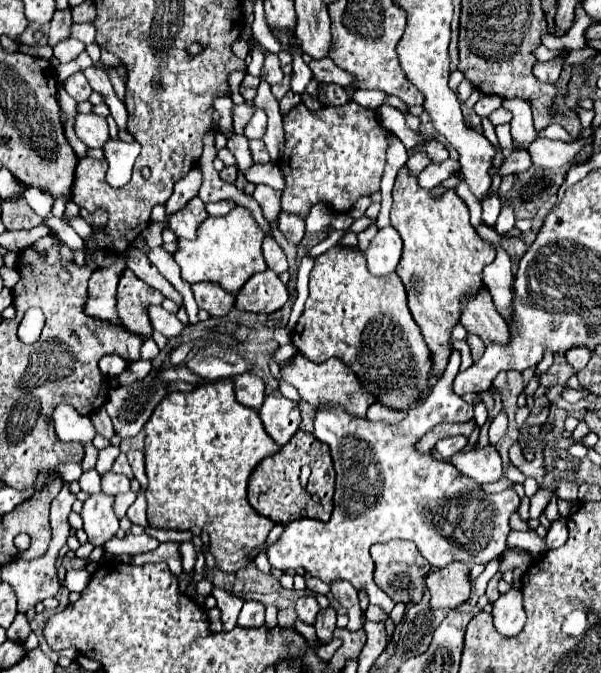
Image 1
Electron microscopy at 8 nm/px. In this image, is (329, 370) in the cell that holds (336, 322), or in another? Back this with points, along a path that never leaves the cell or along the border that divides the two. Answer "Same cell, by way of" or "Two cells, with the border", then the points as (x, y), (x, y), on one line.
Two cells, with the border (297, 352), (300, 352), (314, 363), (323, 363), (332, 357), (340, 358), (352, 368), (352, 371), (360, 378), (365, 388)

